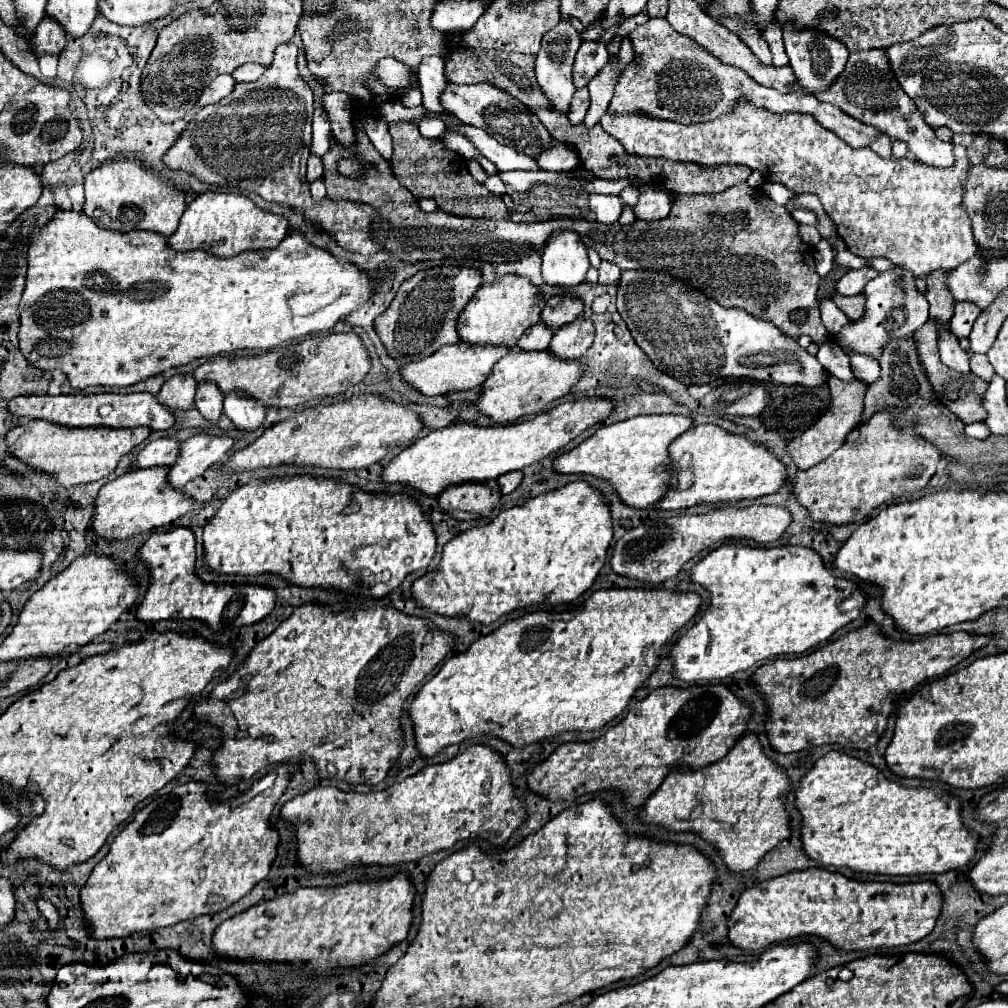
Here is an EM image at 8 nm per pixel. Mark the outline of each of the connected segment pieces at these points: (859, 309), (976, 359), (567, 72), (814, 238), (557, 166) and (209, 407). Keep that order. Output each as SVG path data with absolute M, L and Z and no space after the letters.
M864 293L844 297L844 295L834 295L834 303L850 317L850 319L860 319L864 317Z
M970 355L970 369L984 381L990 381L994 375L994 367L990 365L986 355Z
M562 19L554 29L550 29L544 39L542 39L542 47L536 55L536 77L538 77L538 83L544 91L544 95L552 101L554 109L566 113L568 107L570 107L570 99L576 91L576 87L572 85L572 65L574 65L574 57L576 57L576 51L580 47L580 33L578 29L568 21L568 19Z
M798 225L798 235L800 235L802 241L808 243L808 245L816 245L816 243L822 239L820 233L818 233L818 229L814 229L814 227L810 227L810 225Z
M558 143L552 149L542 151L536 161L538 161L540 169L544 169L544 171L570 171L570 169L578 167L578 163L580 163L578 153L570 145L564 145L564 143Z
M204 381L204 385L198 385L196 389L194 407L204 415L206 421L216 423L222 413L222 397L224 393L220 393L220 389L212 385L212 381Z

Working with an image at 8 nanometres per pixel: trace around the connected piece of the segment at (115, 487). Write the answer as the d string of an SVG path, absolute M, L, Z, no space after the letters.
M130 469L98 491L92 529L108 541L128 539L152 527L170 525L180 515L192 511L192 507L194 499L186 497L184 491L172 489L172 485L168 485L168 469Z

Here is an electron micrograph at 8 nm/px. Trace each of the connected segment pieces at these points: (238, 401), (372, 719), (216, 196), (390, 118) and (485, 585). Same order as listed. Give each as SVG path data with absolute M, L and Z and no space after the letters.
M234 389L224 397L224 413L238 429L256 429L264 421L266 407L260 405L254 397L248 397L246 393L240 393L240 389Z
M304 603L300 605L288 619L284 619L278 629L268 635L266 639L262 639L250 653L250 657L240 665L238 671L232 673L232 677L220 685L216 685L216 689L210 693L208 699L200 701L194 709L196 719L202 721L210 721L214 725L218 725L224 733L224 743L222 747L214 753L214 763L216 763L216 775L220 781L234 785L238 781L250 779L256 771L264 769L268 763L280 763L280 761L290 761L298 755L306 755L308 759L316 761L318 773L320 777L336 777L336 779L344 779L346 783L358 785L358 783L366 783L366 785L376 785L380 781L384 781L386 773L390 771L390 767L396 763L396 759L400 757L402 749L404 749L404 731L402 731L402 723L400 723L400 711L402 705L406 703L406 699L416 691L416 687L424 681L426 675L432 673L432 669L446 659L448 653L452 653L454 649L454 635L450 631L440 631L434 623L430 623L430 619L426 617L414 617L414 615L404 615L402 611L394 609L394 607L358 607L358 609L348 609L348 611L330 611L328 605L320 605L320 603Z
M202 193L192 203L186 205L186 211L180 219L180 225L168 243L174 249L206 249L218 257L230 257L248 249L266 249L276 247L288 233L288 219L270 211L260 209L254 201L244 195L230 193Z
M388 99L384 101L384 105L380 105L380 113L378 117L382 117L384 121L388 123L398 123L398 121L410 121L410 119L418 119L422 117L426 111L424 107L414 107L414 109L408 109L404 107L400 101L394 101L394 99Z
M574 481L560 489L540 493L528 499L524 505L502 511L488 525L472 527L456 535L450 543L446 543L438 567L414 581L412 595L422 607L428 607L434 613L454 617L466 615L468 619L484 625L494 623L514 609L534 603L568 603L592 587L594 579L604 567L612 535L614 529L610 503L606 503L604 493L590 487L586 481Z

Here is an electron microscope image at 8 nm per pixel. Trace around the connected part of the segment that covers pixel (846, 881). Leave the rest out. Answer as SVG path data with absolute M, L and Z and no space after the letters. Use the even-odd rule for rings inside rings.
M810 867L746 889L730 915L728 939L736 947L752 951L798 935L824 937L842 951L900 947L926 937L934 929L940 909L942 893L934 881L858 881L842 873Z

